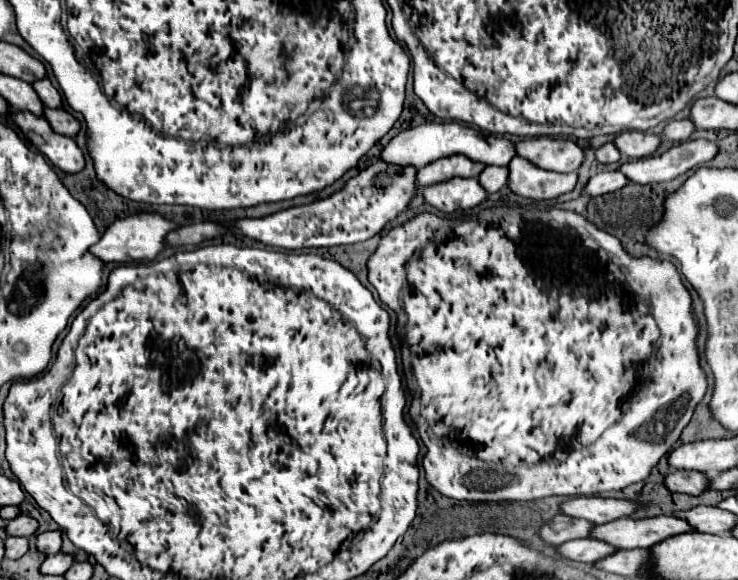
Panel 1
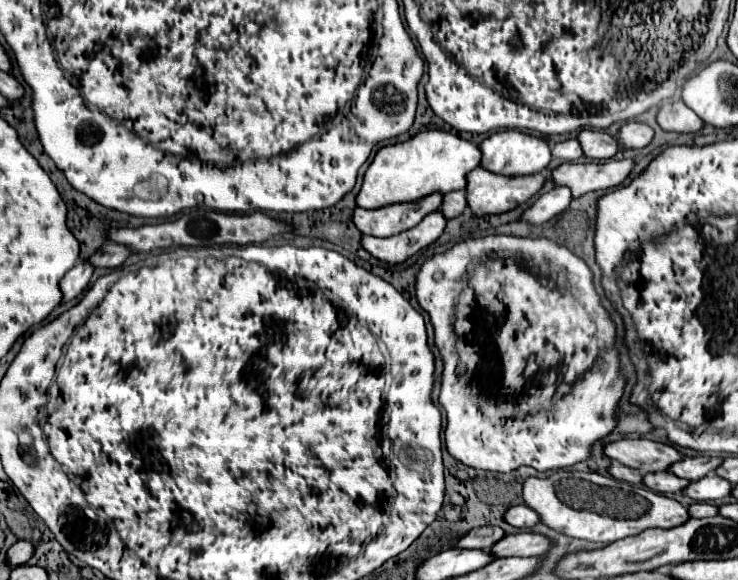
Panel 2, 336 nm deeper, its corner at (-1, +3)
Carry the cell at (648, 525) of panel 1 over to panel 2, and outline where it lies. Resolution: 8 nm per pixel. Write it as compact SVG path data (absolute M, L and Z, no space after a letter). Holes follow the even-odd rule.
M527 531L527 533L515 533L515 535L505 535L499 543L493 545L493 553L497 557L531 557L531 555L545 555L551 547L555 547L555 541Z

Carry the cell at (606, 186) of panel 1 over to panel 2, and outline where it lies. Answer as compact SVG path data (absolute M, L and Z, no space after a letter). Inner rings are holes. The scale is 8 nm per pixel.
M555 187L549 193L543 193L525 213L521 219L531 221L533 225L545 223L551 217L563 213L563 209L567 209L567 205L573 201L571 191L567 187Z

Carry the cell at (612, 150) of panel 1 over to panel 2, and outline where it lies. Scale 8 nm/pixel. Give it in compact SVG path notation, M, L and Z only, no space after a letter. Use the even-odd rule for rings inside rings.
M569 139L569 141L557 143L553 147L553 157L563 159L563 161L581 161L583 159L583 149L579 147L577 139Z

